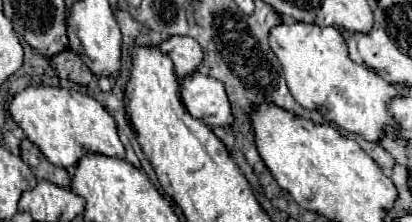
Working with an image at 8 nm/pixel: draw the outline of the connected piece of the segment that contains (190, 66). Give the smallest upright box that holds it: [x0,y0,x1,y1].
[158,37,202,77]

